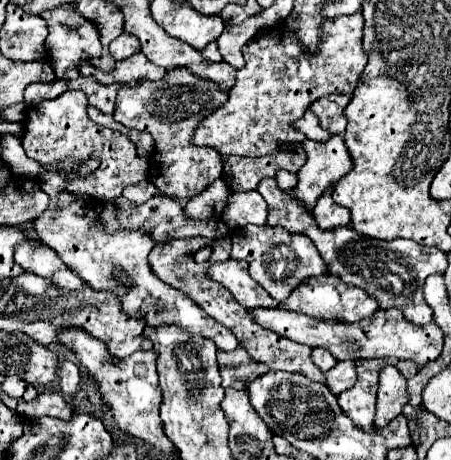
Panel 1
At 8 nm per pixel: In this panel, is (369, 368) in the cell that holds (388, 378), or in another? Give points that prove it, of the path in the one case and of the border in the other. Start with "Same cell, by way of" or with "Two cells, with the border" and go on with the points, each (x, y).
Two cells, with the border (376, 429), (376, 427), (374, 426), (374, 418), (376, 413), (376, 396), (378, 391), (379, 373), (383, 367), (386, 367), (390, 364), (394, 364)

